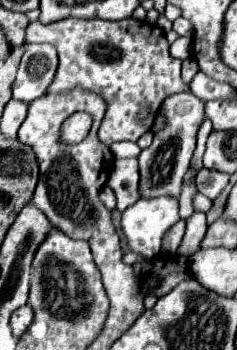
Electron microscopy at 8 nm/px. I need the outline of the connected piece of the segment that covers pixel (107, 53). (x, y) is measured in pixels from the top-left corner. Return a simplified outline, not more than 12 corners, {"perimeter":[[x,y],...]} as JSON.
{"perimeter":[[31,22],[57,48],[49,94],[105,98],[99,140],[137,142],[187,90],[159,26]]}

